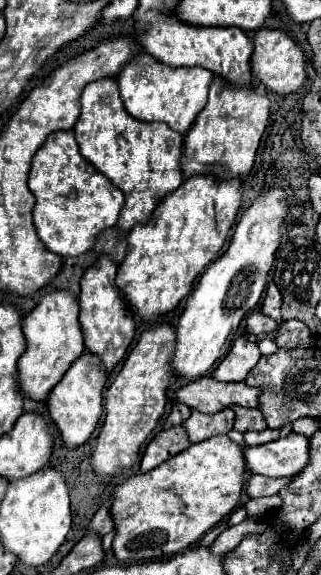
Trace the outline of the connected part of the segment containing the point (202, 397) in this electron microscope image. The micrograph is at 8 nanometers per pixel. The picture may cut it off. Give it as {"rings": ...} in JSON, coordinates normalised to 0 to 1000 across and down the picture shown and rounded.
{"rings":[[[626,654],[545,682],[551,699],[583,703],[632,720],[670,720],[726,703],[801,710],[801,689],[807,675],[782,675],[763,664],[676,664],[657,654]]]}

